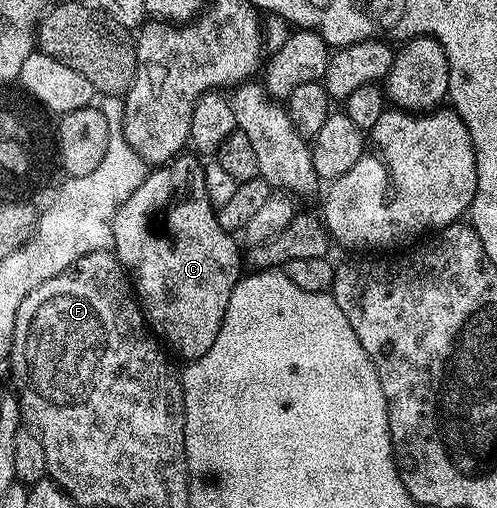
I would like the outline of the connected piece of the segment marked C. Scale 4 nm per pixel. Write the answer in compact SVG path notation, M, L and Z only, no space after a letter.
M181 154L149 171L142 186L122 202L112 219L112 248L131 279L147 327L184 362L202 358L214 346L214 338L222 330L222 318L226 318L226 306L230 306L230 294L234 294L234 286L242 275L242 248L240 252L237 237L218 222L216 208L204 186L201 161L188 155Z

